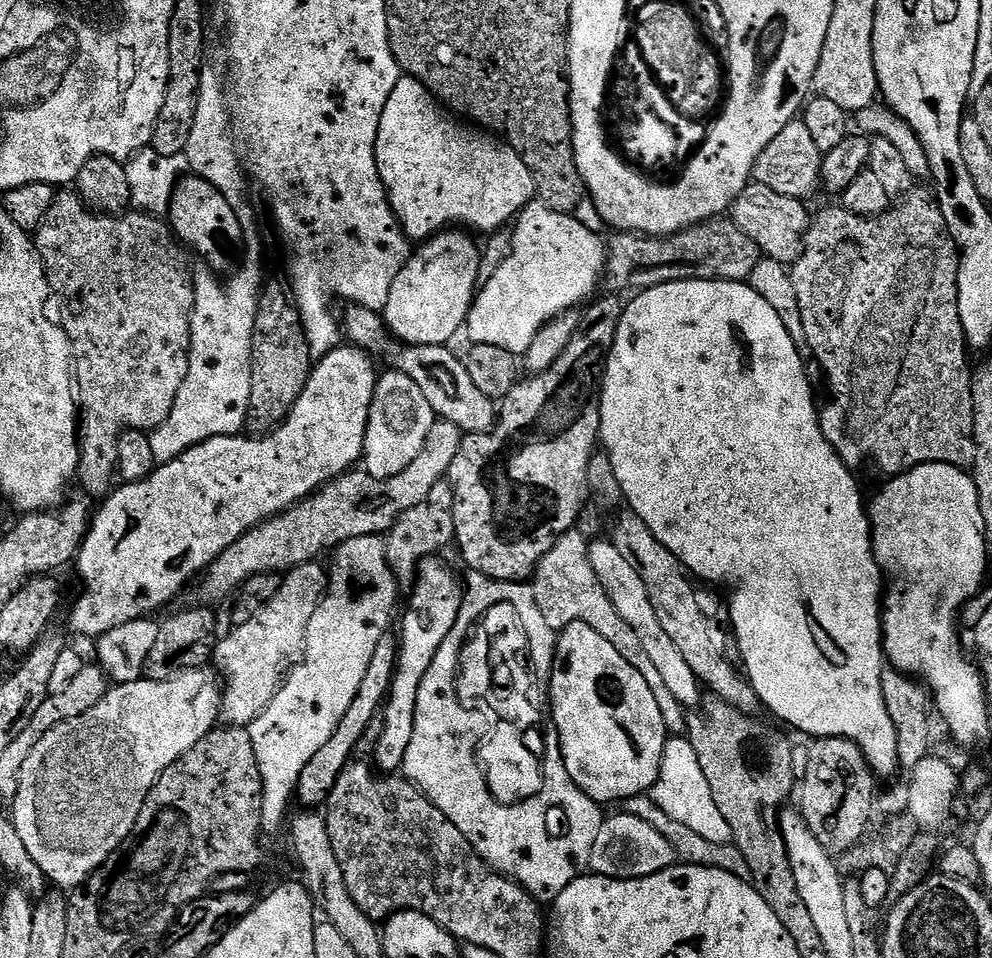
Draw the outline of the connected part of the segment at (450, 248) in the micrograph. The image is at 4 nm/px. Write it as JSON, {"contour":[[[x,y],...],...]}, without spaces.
{"contour":[[[445,230],[437,232],[429,240],[423,241],[420,248],[411,253],[408,261],[398,270],[394,286],[390,286],[390,298],[382,310],[384,320],[397,341],[409,344],[442,344],[447,345],[462,332],[474,304],[480,279],[481,245],[475,244],[464,230]]]}

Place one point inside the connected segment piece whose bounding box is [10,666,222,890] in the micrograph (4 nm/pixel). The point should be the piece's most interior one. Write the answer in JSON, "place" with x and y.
{"place":[81,792]}

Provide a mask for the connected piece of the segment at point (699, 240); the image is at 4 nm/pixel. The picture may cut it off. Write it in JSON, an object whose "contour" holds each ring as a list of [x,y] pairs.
{"contour":[[[713,218],[710,220],[704,220],[701,224],[694,224],[691,228],[684,228],[680,232],[675,232],[669,236],[645,236],[638,232],[622,232],[617,231],[616,236],[611,241],[607,241],[607,264],[604,267],[604,275],[602,279],[603,287],[612,294],[624,294],[627,288],[631,290],[643,290],[646,288],[653,288],[659,284],[665,284],[671,280],[738,280],[741,282],[747,281],[748,275],[754,270],[754,266],[758,266],[758,262],[762,259],[762,253],[760,248],[753,240],[746,238],[746,234],[742,234],[742,230],[734,223],[730,218]]]}

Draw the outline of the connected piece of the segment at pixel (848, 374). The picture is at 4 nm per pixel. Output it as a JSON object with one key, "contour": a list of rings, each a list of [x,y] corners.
{"contour":[[[920,186],[913,187],[912,191],[907,193],[899,201],[897,206],[889,207],[888,211],[883,212],[879,218],[871,216],[859,216],[853,212],[846,211],[843,206],[836,208],[828,208],[825,212],[815,213],[814,219],[809,223],[808,232],[804,235],[804,248],[800,251],[800,256],[796,259],[796,263],[791,265],[792,281],[794,282],[794,291],[798,294],[798,310],[802,310],[802,326],[806,326],[806,342],[810,352],[816,355],[820,362],[820,368],[824,371],[824,376],[828,379],[828,388],[832,391],[832,397],[828,400],[828,405],[819,409],[820,413],[820,429],[826,438],[826,442],[830,442],[830,446],[838,454],[838,458],[844,460],[847,468],[859,470],[864,463],[869,460],[874,467],[880,472],[885,472],[885,477],[901,476],[904,472],[909,472],[912,468],[916,468],[920,464],[953,464],[956,468],[965,470],[971,469],[976,463],[976,440],[972,437],[974,434],[974,402],[972,401],[972,374],[973,365],[968,365],[968,356],[970,357],[970,349],[968,343],[964,340],[964,331],[962,330],[962,318],[958,318],[958,270],[960,269],[960,249],[957,248],[954,238],[950,234],[950,230],[946,226],[946,218],[942,216],[942,206],[936,200],[936,193],[931,187]]]}

